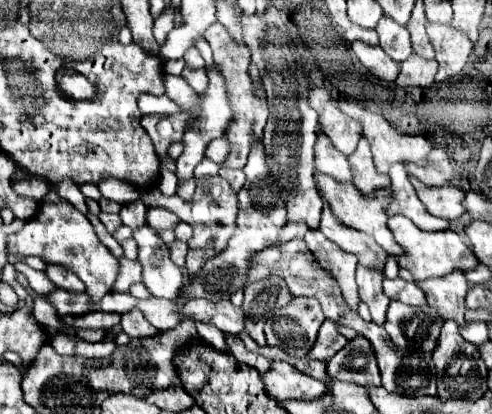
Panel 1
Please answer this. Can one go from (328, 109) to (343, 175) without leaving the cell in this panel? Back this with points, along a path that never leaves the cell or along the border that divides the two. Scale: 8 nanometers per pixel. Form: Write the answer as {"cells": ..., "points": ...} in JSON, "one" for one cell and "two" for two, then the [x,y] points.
{"cells":"two","points":[[319,130],[328,136],[329,141],[332,141],[332,144],[344,156],[348,157]]}

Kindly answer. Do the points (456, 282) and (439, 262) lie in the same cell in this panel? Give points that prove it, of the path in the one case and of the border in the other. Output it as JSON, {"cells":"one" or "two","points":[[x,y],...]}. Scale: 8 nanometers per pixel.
{"cells":"two","points":[[418,283],[427,280],[428,278],[439,278],[447,276],[448,274],[451,274],[455,269],[462,270],[462,272],[465,273]]}

